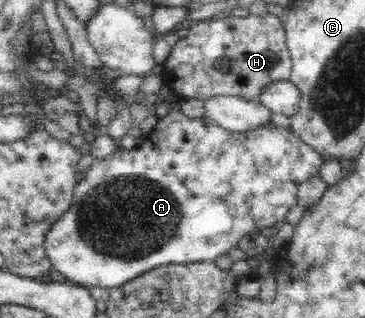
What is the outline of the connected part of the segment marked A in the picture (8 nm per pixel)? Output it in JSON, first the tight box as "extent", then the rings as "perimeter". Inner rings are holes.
{"extent":[44,100,322,289],"perimeter":[[[179,100],[172,103],[171,110],[158,120],[152,130],[137,141],[130,149],[119,147],[116,152],[104,158],[96,158],[87,168],[84,174],[80,174],[76,188],[73,192],[73,204],[66,213],[46,232],[44,238],[44,251],[46,257],[64,280],[86,287],[102,287],[105,289],[120,288],[130,280],[152,271],[152,268],[166,264],[187,264],[207,261],[216,261],[222,254],[230,254],[232,248],[238,247],[244,236],[262,229],[277,227],[286,223],[286,217],[292,207],[298,204],[299,184],[308,180],[314,172],[319,172],[322,166],[322,157],[308,144],[302,142],[292,130],[286,129],[272,122],[253,128],[252,130],[239,133],[231,133],[218,126],[208,116],[201,118],[189,118],[182,113]]]}

